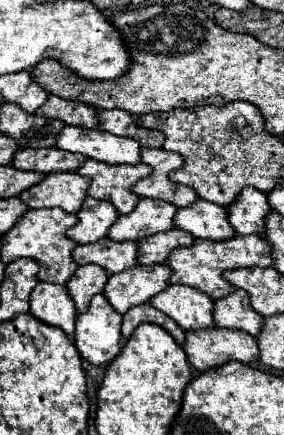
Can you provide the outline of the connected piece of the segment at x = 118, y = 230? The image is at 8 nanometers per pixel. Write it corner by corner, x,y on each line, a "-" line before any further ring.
140,198
136,210
132,210
126,216
120,216
118,222
110,228
108,238
112,240
142,240
146,236
166,232
174,228
174,214
176,206
170,202
158,202
154,198

